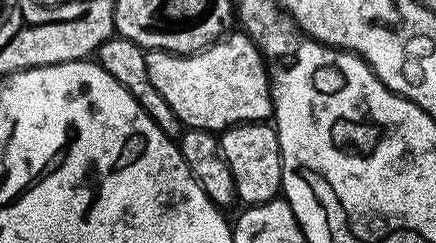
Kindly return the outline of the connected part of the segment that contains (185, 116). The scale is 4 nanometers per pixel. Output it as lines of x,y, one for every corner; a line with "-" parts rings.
234,32
198,53
165,53
159,49
147,52
148,79
152,79
152,87
164,95
168,107
176,111
183,126
221,131
246,121
271,120
274,101
270,98
267,62
249,35

